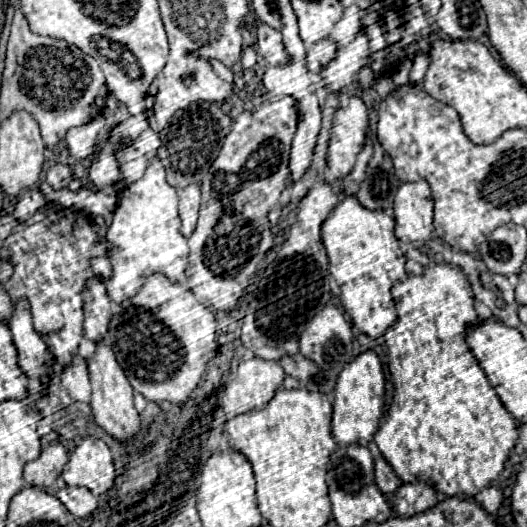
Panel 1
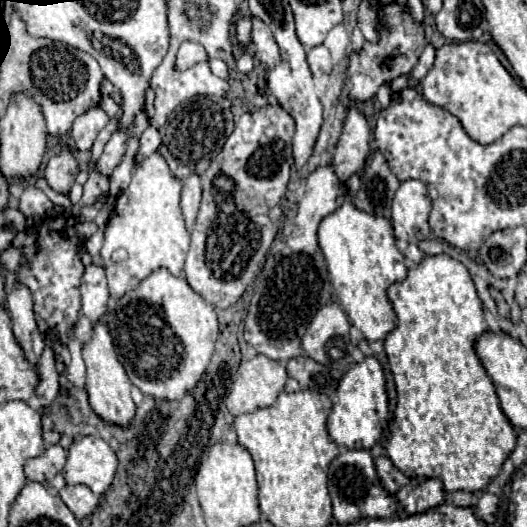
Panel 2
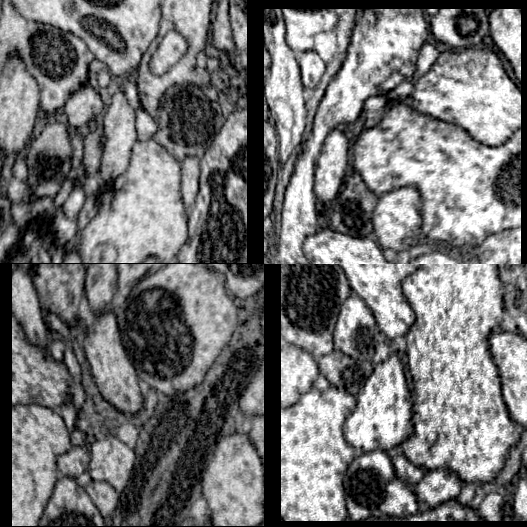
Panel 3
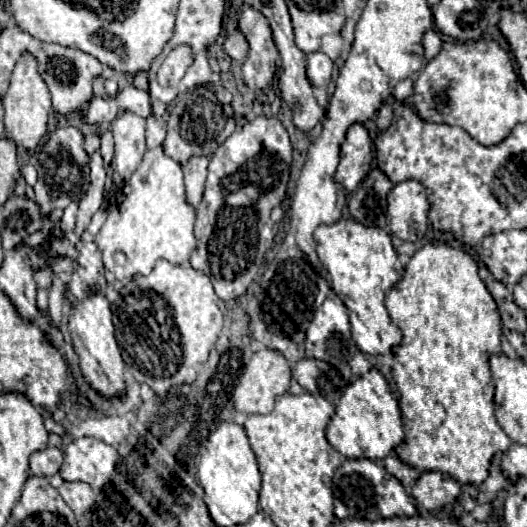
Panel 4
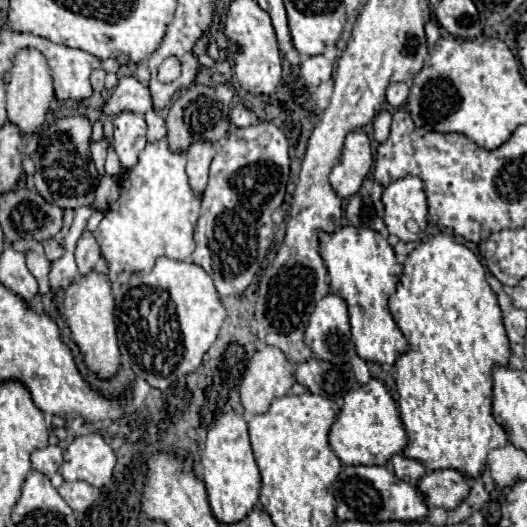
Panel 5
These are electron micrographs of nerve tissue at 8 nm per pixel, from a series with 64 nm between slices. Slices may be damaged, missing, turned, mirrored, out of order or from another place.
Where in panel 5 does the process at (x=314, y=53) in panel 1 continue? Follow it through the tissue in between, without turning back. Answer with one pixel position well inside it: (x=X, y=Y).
(x=317, y=70)

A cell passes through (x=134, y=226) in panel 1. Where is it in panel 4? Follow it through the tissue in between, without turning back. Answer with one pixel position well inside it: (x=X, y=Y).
(x=151, y=220)

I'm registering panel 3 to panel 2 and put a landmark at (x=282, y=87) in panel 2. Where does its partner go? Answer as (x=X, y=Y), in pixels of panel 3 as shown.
(x=272, y=93)

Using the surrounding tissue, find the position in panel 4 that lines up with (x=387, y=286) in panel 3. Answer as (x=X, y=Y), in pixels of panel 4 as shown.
(x=370, y=293)

